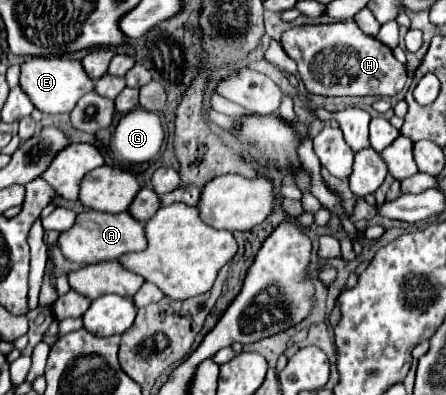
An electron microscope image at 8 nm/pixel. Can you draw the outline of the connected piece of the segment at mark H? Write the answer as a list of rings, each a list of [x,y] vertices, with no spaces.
[[[355,20],[323,24],[323,26],[297,26],[281,36],[281,44],[289,58],[297,62],[299,76],[309,94],[361,94],[361,96],[397,96],[405,86],[405,66],[395,60],[389,46],[373,36],[367,36]]]

